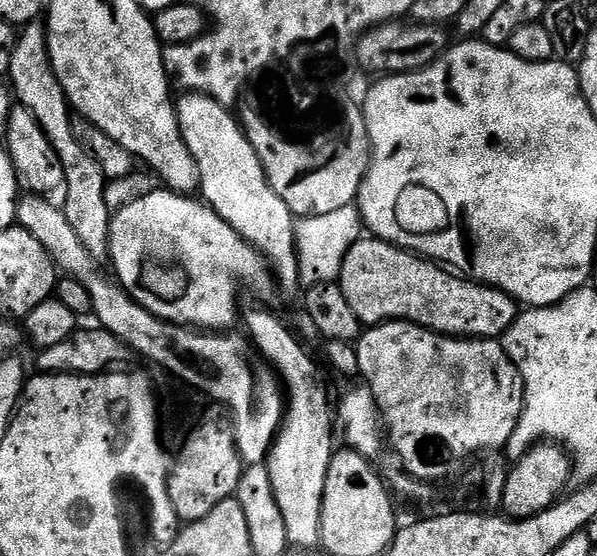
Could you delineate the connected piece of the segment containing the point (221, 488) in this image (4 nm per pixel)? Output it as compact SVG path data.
M203 428L194 439L191 439L187 450L174 456L166 472L165 491L171 498L172 509L183 518L183 521L205 517L205 513L213 509L211 503L217 505L234 496L239 479L243 476L245 463L234 448L234 441L226 438L226 433L220 428Z

